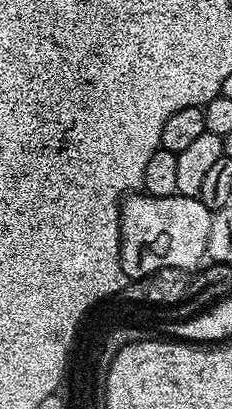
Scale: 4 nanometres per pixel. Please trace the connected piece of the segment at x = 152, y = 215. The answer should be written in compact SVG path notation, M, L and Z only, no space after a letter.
M137 191L123 198L120 262L125 278L141 281L163 269L195 270L208 251L212 215L213 210L205 209L199 197L149 197L147 193Z

